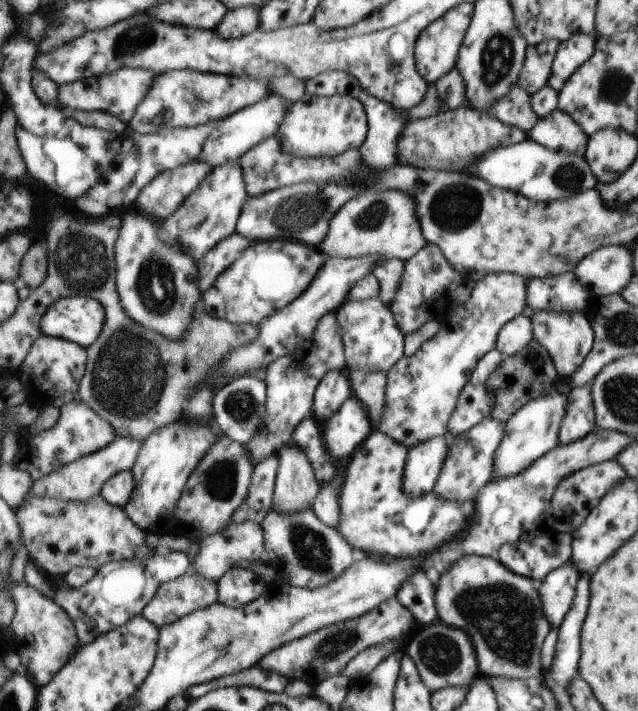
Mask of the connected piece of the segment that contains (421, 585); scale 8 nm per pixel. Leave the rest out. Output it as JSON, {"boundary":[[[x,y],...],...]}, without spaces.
{"boundary":[[[421,570],[417,574],[411,574],[411,578],[403,582],[396,598],[411,612],[418,627],[437,621],[435,586],[427,580],[427,576]]]}

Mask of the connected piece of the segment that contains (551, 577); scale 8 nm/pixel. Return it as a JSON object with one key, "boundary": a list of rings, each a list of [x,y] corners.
{"boundary":[[[568,561],[563,566],[557,566],[551,570],[536,583],[541,600],[541,610],[556,630],[562,625],[563,618],[573,605],[574,590],[577,588],[578,579],[579,572]]]}

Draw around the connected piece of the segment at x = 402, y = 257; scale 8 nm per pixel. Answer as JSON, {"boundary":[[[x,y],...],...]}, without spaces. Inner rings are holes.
{"boundary":[[[403,190],[363,191],[343,205],[339,214],[335,214],[335,222],[331,222],[331,234],[323,238],[319,250],[323,250],[326,257],[377,256],[403,262],[410,260],[427,245],[415,210],[415,198]]]}

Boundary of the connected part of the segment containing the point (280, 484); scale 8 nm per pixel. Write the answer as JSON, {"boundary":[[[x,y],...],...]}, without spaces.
{"boundary":[[[283,444],[275,453],[275,472],[271,508],[285,514],[299,514],[299,510],[311,508],[318,492],[319,482],[315,478],[306,455],[297,446]]]}

